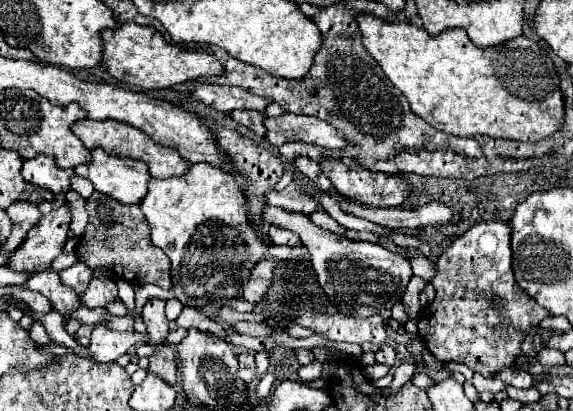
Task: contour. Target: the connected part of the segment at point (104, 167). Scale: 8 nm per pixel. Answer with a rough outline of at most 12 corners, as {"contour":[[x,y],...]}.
{"contour":[[94,148],[76,166],[98,192],[138,204],[150,180],[146,164]]}

